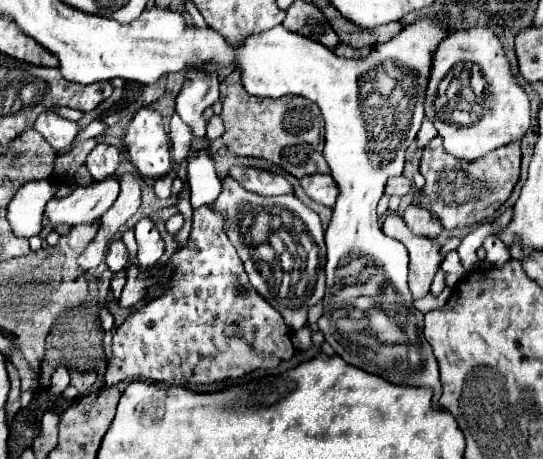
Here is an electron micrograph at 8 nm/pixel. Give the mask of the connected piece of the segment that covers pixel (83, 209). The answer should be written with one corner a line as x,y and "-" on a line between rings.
109,177
105,181
95,181
91,187
77,187
67,197
53,197
45,205
43,217
47,225
43,225
39,237
45,241
57,225
89,225
97,221
117,199
119,181
117,177

